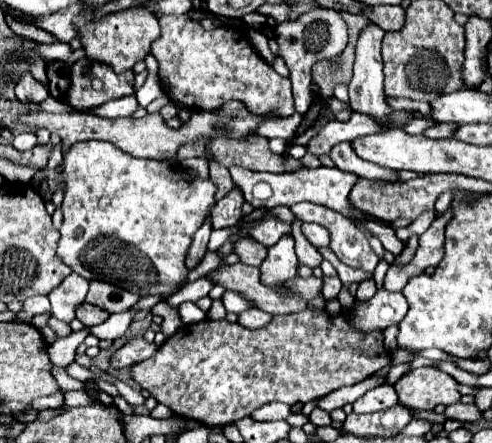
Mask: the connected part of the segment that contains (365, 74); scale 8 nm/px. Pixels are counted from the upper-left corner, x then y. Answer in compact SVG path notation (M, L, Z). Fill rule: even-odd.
M370 23L362 29L358 45L356 45L356 63L354 63L354 77L348 85L350 89L350 105L352 111L360 111L360 113L368 113L374 115L378 119L384 119L390 113L390 107L384 103L384 75L382 75L382 39L384 39L384 31L376 25Z

